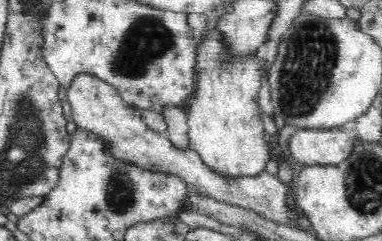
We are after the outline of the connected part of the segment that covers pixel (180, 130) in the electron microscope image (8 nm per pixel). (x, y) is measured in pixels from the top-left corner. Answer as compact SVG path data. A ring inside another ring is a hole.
M165 104L160 109L160 114L163 115L167 129L159 134L169 139L175 149L188 151L190 149L188 119L183 106Z

